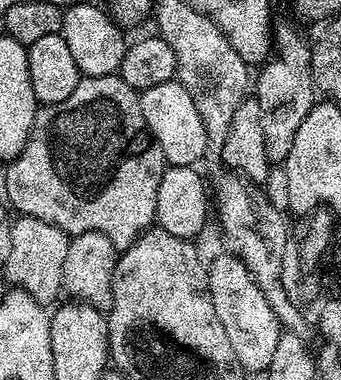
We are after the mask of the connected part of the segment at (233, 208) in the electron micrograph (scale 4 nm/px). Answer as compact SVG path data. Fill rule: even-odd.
M223 170L210 179L210 187L214 192L214 211L220 214L220 227L225 237L236 246L233 247L235 254L239 255L252 274L258 289L262 289L266 301L270 301L270 309L279 317L281 328L300 329L306 323L304 316L289 288L287 291L280 280L280 274L284 271L284 254L288 251L288 223L251 179L245 179L239 171Z

